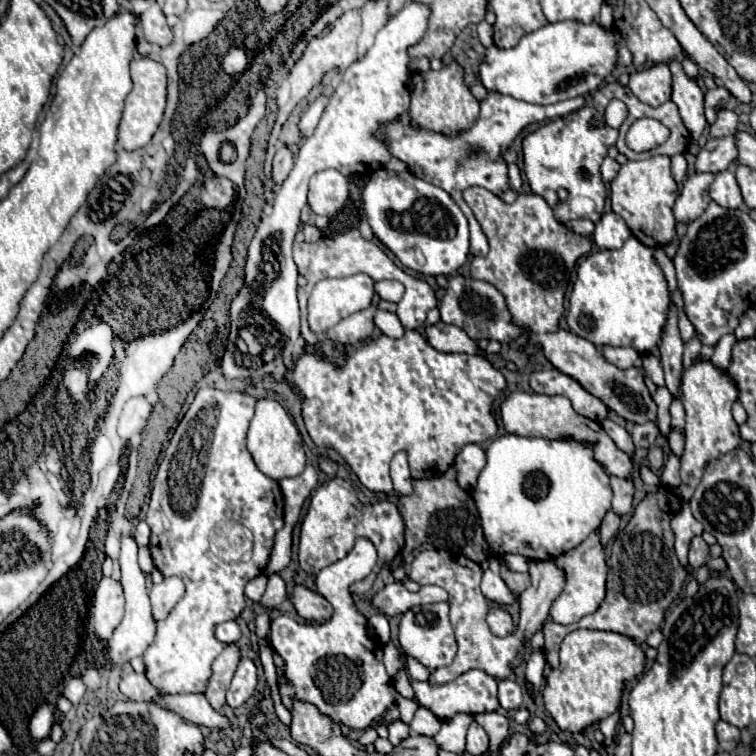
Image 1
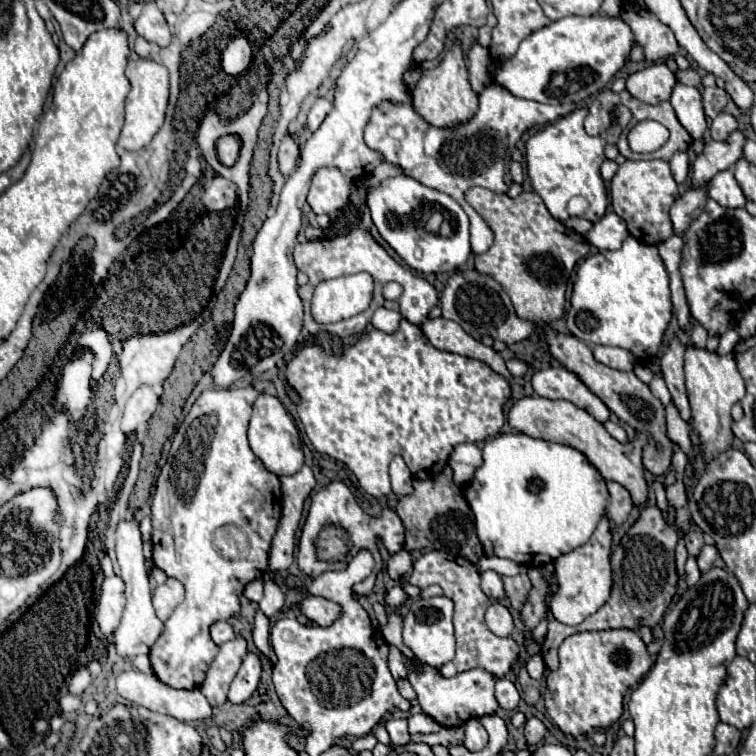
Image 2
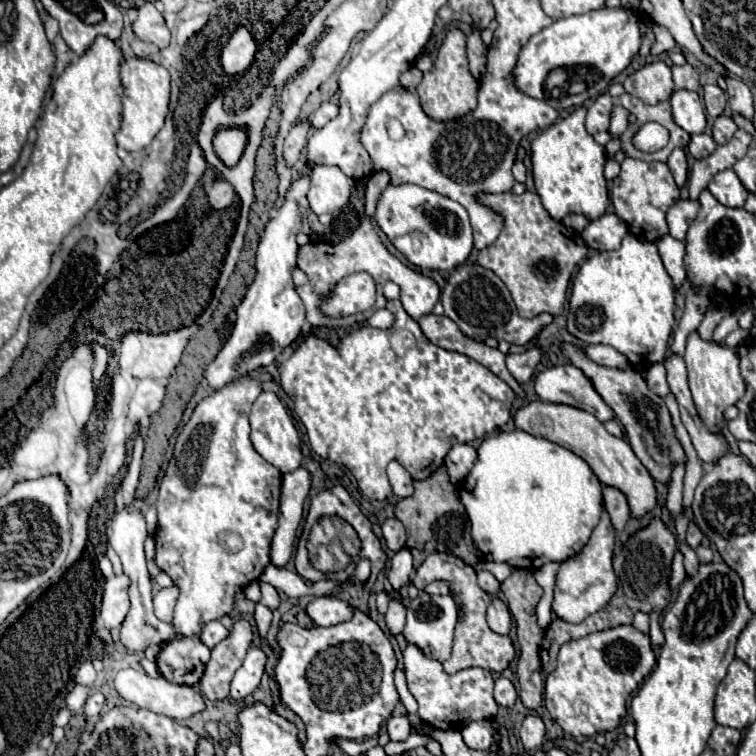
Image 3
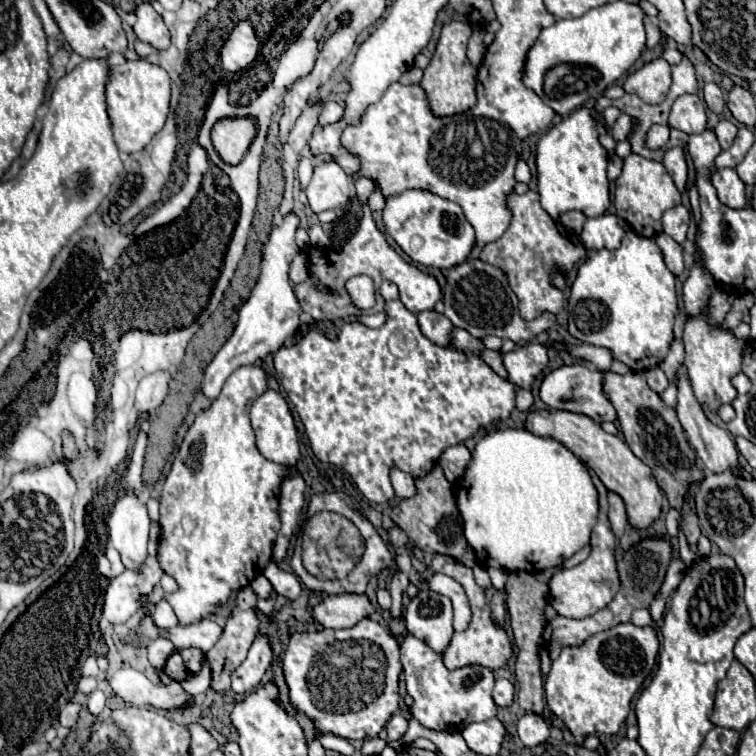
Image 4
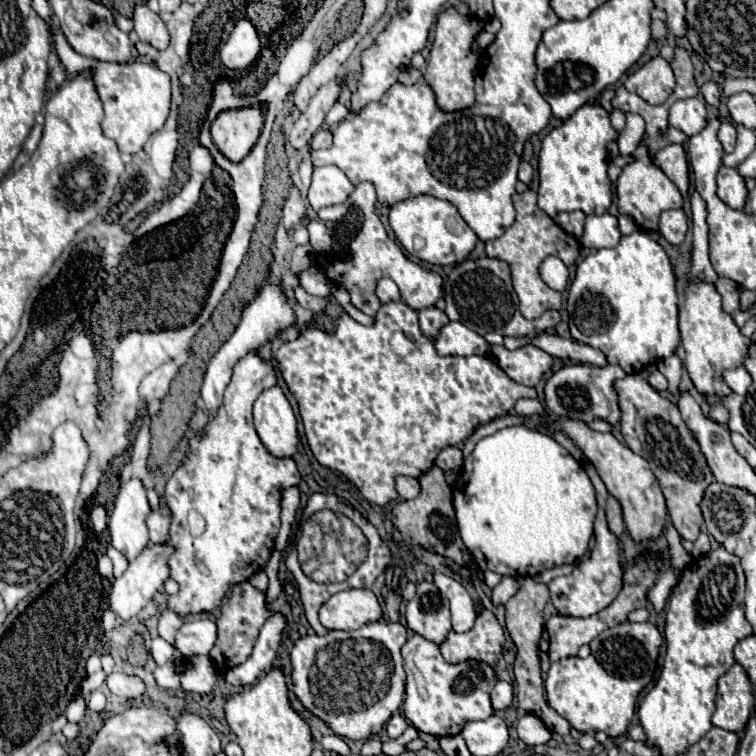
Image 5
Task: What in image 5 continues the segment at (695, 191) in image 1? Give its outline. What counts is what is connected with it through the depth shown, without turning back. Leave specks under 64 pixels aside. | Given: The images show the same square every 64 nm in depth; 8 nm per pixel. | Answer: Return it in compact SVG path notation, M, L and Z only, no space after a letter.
M682 208L662 212L662 216L660 216L660 236L666 242L670 242L674 246L682 244L684 238L686 238L686 230L688 230L688 216L684 214Z

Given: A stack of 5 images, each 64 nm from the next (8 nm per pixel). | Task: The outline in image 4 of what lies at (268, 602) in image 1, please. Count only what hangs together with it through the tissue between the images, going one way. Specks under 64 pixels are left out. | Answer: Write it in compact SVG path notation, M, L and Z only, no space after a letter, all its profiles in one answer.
M260 574L260 576L256 576L256 580L252 580L252 590L260 596L260 598L270 598L270 594L272 594L272 586L270 586L270 582Z

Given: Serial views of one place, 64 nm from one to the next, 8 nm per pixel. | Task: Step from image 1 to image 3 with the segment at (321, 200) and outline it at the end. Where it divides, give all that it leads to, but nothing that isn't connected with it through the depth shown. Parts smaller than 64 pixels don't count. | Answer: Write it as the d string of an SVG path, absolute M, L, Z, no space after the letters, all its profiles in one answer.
M316 166L312 172L312 186L308 202L317 215L341 210L350 198L350 178L336 166Z

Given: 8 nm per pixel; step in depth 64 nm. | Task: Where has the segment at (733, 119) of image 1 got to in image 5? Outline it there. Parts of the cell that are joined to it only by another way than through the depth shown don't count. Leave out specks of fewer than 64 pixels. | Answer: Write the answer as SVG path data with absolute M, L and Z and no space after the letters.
M722 120L720 130L718 130L718 140L722 142L724 152L732 152L732 148L736 146L736 126L726 122L726 120Z

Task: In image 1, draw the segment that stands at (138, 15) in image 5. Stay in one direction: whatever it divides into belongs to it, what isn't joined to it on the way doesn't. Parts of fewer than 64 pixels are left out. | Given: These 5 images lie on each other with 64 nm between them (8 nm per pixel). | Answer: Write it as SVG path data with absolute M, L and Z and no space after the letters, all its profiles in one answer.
M152 2L152 6L140 16L140 22L142 22L142 34L148 42L158 46L170 44L170 26L166 24L166 16L156 2Z

